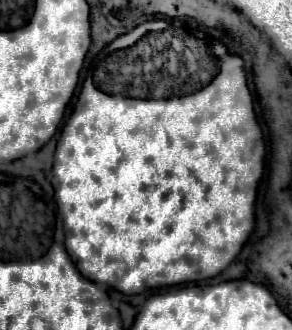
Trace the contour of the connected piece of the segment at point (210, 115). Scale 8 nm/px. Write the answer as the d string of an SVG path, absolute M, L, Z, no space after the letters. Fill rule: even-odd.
M211 43L211 49L219 59L219 68L221 68L217 78L209 86L205 86L205 90L199 90L197 94L189 94L185 98L179 96L139 99L119 95L109 96L109 94L101 94L101 90L94 85L92 77L87 77L83 82L81 94L73 106L73 112L65 123L65 134L58 132L47 143L53 142L53 158L49 158L49 160L54 165L51 168L51 174L54 175L52 184L56 199L59 200L59 212L63 214L63 222L65 222L65 236L67 236L65 246L67 246L67 252L69 252L71 260L75 262L77 270L85 278L89 278L93 282L109 284L115 290L125 292L125 294L139 294L145 290L179 286L183 282L207 280L207 278L213 278L219 272L223 272L235 260L235 256L241 252L243 244L247 242L247 238L255 226L253 174L257 174L257 166L253 166L251 154L253 154L253 146L261 140L261 128L255 118L253 96L247 88L247 74L243 68L243 58L229 53L227 48L220 43Z

